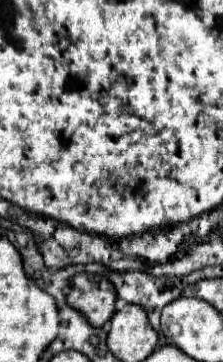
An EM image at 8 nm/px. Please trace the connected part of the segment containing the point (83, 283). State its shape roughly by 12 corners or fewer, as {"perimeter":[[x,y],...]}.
{"perimeter":[[76,274],[68,302],[92,326],[116,312],[114,284],[100,274]]}

